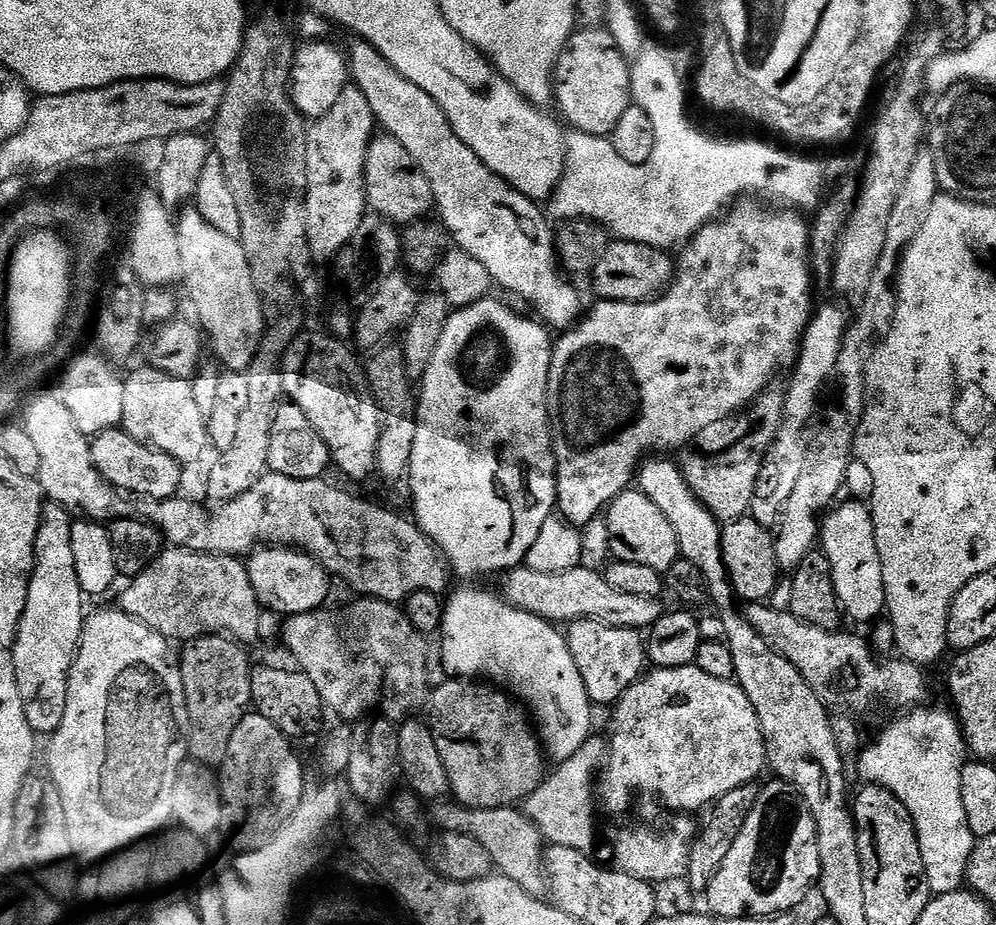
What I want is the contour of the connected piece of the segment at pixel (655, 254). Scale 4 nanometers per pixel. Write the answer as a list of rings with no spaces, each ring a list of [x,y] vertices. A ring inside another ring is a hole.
[[[613,239],[600,261],[592,267],[592,288],[600,300],[655,300],[672,283],[676,274],[676,260],[671,251],[639,244],[633,240]]]

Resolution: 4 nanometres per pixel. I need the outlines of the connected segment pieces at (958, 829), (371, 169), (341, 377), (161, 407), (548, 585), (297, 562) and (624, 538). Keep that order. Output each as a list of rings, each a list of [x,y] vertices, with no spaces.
[[[917,706],[911,710],[905,711],[872,745],[865,747],[860,753],[860,766],[858,776],[861,781],[869,784],[877,784],[886,790],[890,790],[898,798],[898,802],[902,802],[902,806],[906,806],[906,810],[910,810],[912,821],[916,827],[918,834],[918,846],[922,850],[922,862],[926,866],[926,878],[930,882],[930,890],[933,894],[941,896],[950,890],[960,890],[965,887],[966,873],[968,870],[968,860],[972,857],[972,849],[976,847],[977,837],[972,837],[974,832],[973,825],[968,823],[968,815],[966,814],[966,806],[962,806],[962,770],[966,763],[966,745],[964,743],[964,734],[960,730],[960,721],[956,719],[951,711],[943,712],[940,708],[928,708],[929,706]]]
[[[387,134],[373,135],[368,144],[364,189],[368,195],[369,209],[397,226],[407,226],[416,220],[423,220],[434,208],[430,182],[426,182],[426,174],[418,170],[414,158],[410,158],[410,153],[406,151],[406,146],[402,146],[402,142]]]
[[[301,331],[281,357],[283,390],[287,399],[299,406],[316,432],[327,444],[333,465],[354,480],[372,476],[376,469],[377,442],[380,437],[380,409],[373,399],[365,371],[360,368],[345,341],[329,333]]]
[[[143,367],[127,373],[122,394],[122,427],[138,442],[162,450],[181,465],[189,466],[210,448],[208,422],[197,409],[192,385],[157,368]]]
[[[521,566],[503,573],[502,580],[502,595],[509,604],[549,622],[600,620],[619,628],[647,630],[666,611],[665,605],[660,605],[661,601],[657,597],[614,590],[614,586],[610,586],[610,582],[606,582],[603,574],[595,568],[581,566],[558,574],[542,574],[538,570]]]
[[[260,546],[247,557],[250,584],[261,609],[277,612],[280,618],[314,612],[325,607],[328,600],[329,573],[321,564],[291,546]]]
[[[625,490],[613,498],[606,509],[606,519],[610,530],[610,546],[612,556],[617,560],[638,562],[642,566],[650,566],[661,574],[676,560],[681,559],[680,547],[676,544],[674,526],[670,526],[670,518],[646,498],[639,490]]]

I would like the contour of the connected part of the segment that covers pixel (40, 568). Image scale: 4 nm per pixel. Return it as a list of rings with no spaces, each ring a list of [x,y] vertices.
[[[45,503],[36,535],[36,561],[28,578],[26,610],[20,619],[16,640],[10,645],[14,662],[14,678],[18,682],[18,694],[22,698],[22,710],[26,710],[26,722],[33,732],[51,734],[62,726],[62,714],[66,714],[66,690],[68,675],[82,638],[86,615],[85,592],[79,588],[77,571],[74,568],[73,543],[70,542],[73,517],[61,504]]]

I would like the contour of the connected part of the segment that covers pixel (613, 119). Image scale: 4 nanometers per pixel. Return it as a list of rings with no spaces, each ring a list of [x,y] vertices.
[[[606,27],[573,31],[556,59],[554,104],[560,107],[559,115],[569,129],[601,138],[611,137],[622,114],[633,107],[629,57],[620,52]]]

